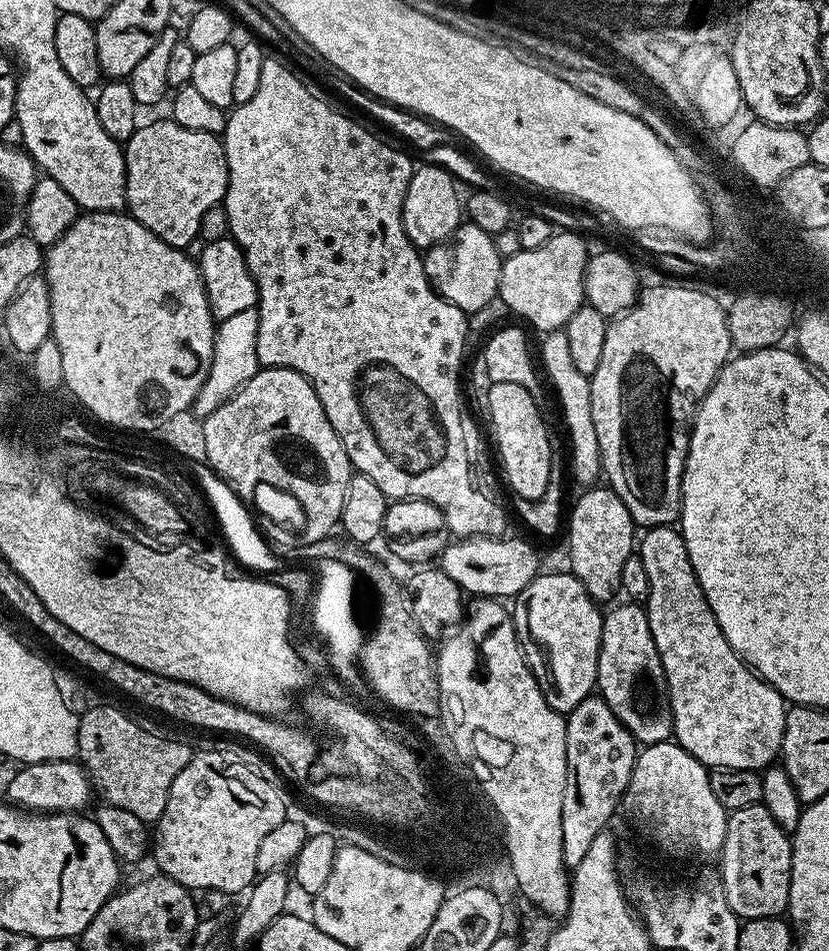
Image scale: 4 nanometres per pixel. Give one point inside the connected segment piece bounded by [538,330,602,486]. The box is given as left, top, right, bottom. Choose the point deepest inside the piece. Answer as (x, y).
(572, 388)

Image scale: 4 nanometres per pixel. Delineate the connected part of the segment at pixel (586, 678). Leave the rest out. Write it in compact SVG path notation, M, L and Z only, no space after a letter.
M571 571L546 572L516 595L510 611L520 649L546 702L555 712L567 714L578 702L593 695L596 688L604 617L601 605Z

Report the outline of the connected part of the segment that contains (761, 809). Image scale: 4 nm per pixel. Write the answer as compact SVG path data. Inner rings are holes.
M762 802L754 806L742 806L742 810L730 813L724 846L718 853L718 860L720 860L718 879L724 886L726 902L741 921L771 916L783 917L787 913L790 902L792 842L789 833L785 832L782 826L778 826L778 822L774 822L774 814L770 814L770 810L766 810Z

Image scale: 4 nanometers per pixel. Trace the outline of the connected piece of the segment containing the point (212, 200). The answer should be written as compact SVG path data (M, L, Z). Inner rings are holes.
M164 118L153 124L141 123L123 145L123 149L126 166L124 203L127 215L134 217L139 224L146 226L146 230L170 246L184 250L189 247L187 244L197 243L206 210L223 205L228 189L228 163L223 139L202 130L186 130L186 126L178 126L172 119Z

